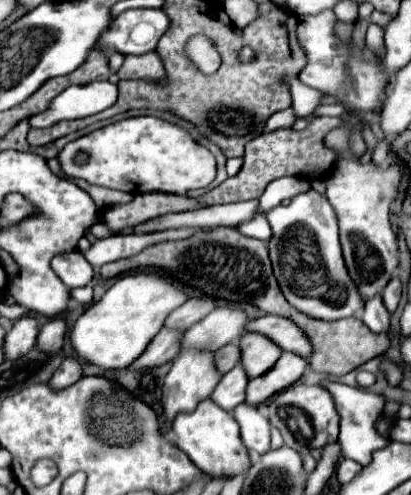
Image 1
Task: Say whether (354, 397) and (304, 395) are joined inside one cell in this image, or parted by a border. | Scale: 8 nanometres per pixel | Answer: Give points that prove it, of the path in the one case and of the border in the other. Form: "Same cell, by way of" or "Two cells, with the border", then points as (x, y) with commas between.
Two cells, with the border (319, 381), (320, 385), (329, 390), (340, 416), (338, 441)

